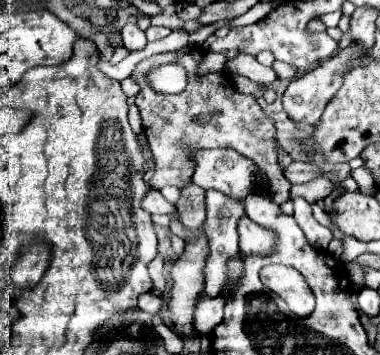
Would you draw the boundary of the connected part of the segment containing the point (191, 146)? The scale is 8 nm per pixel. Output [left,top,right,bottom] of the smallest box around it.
[133,48,291,204]

